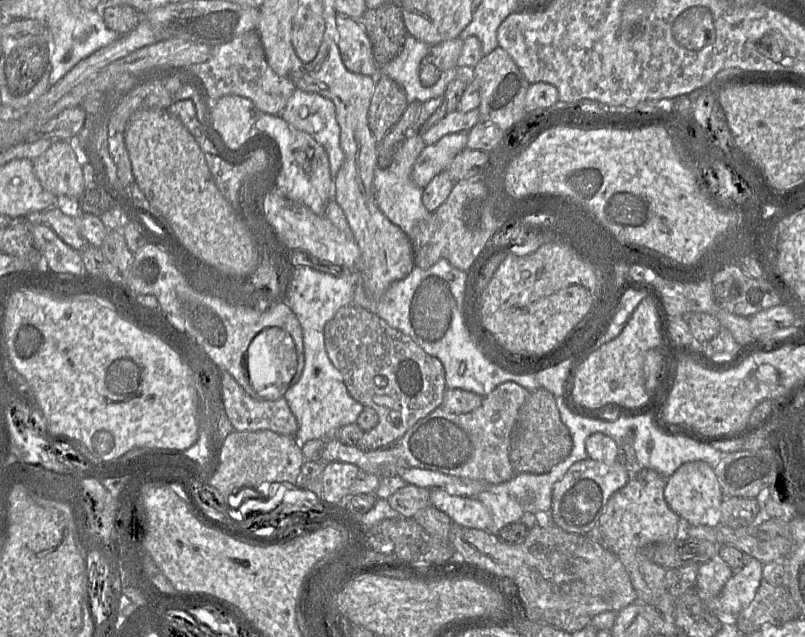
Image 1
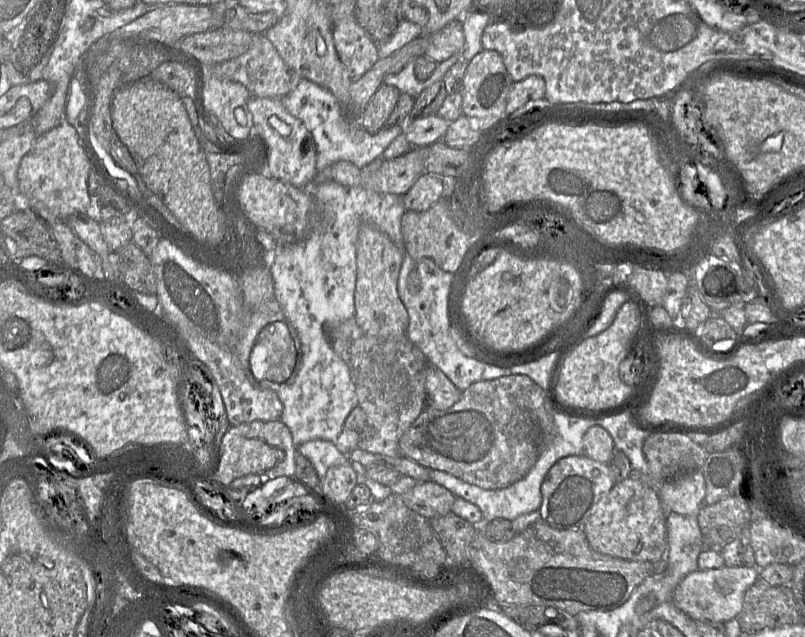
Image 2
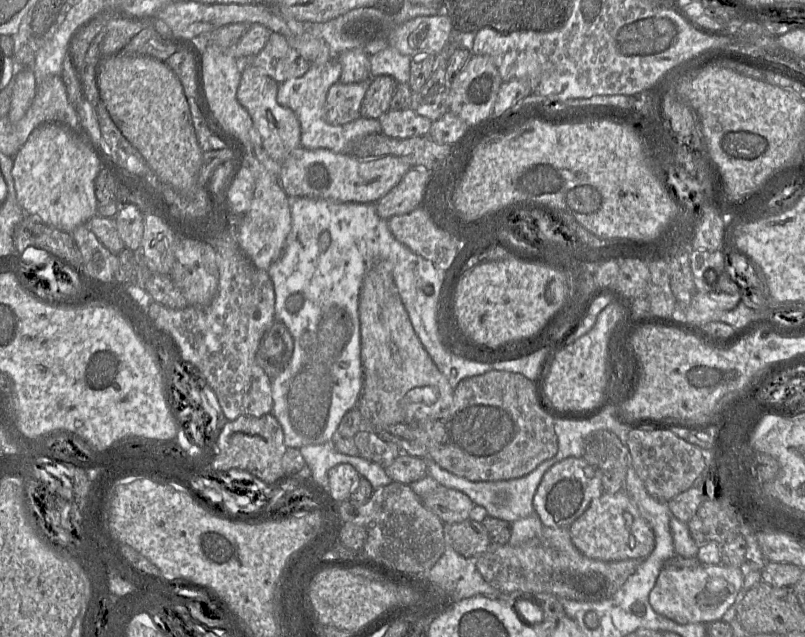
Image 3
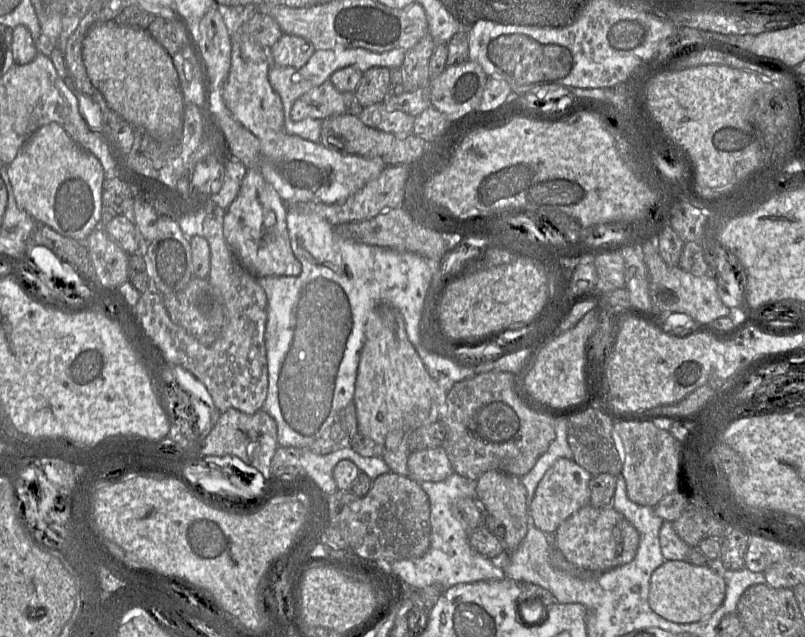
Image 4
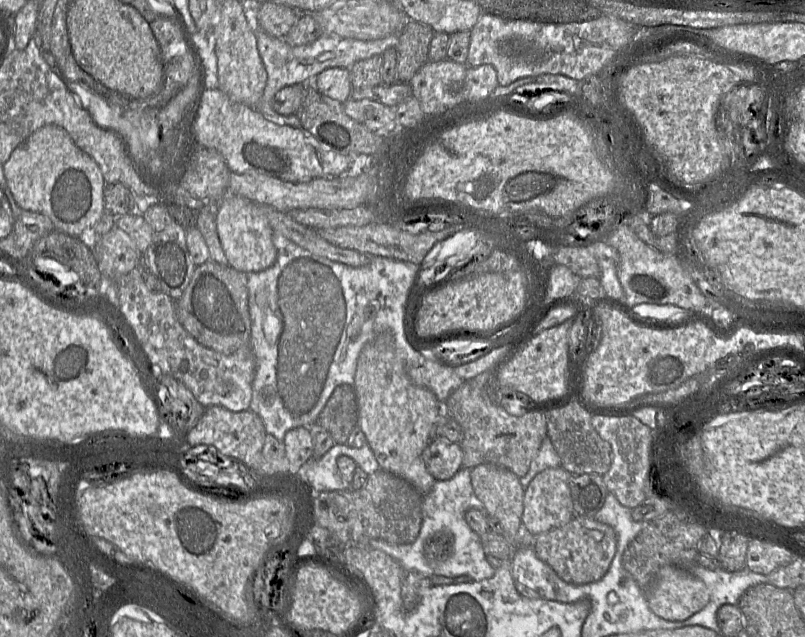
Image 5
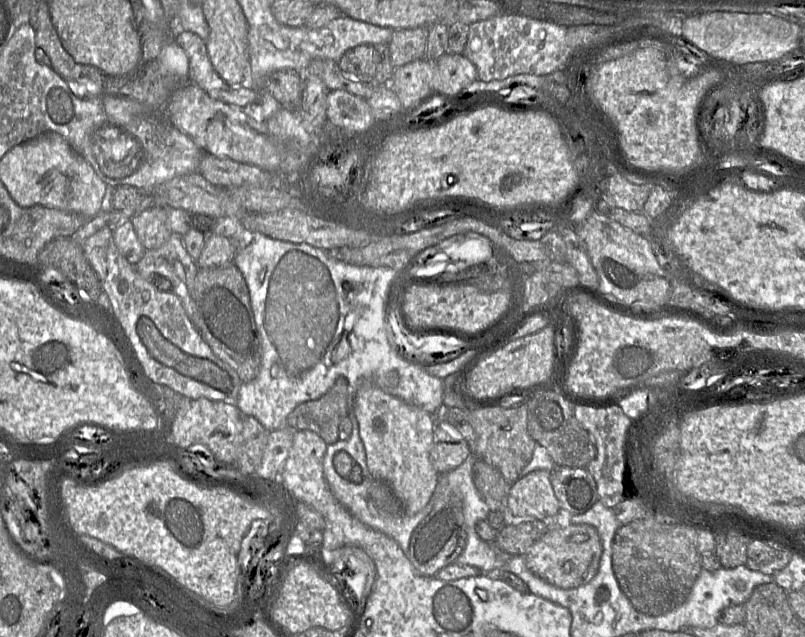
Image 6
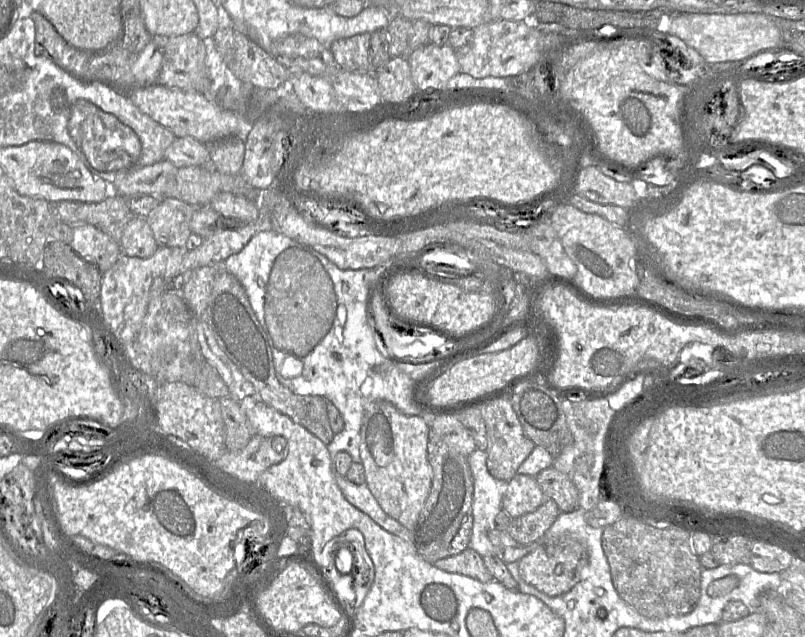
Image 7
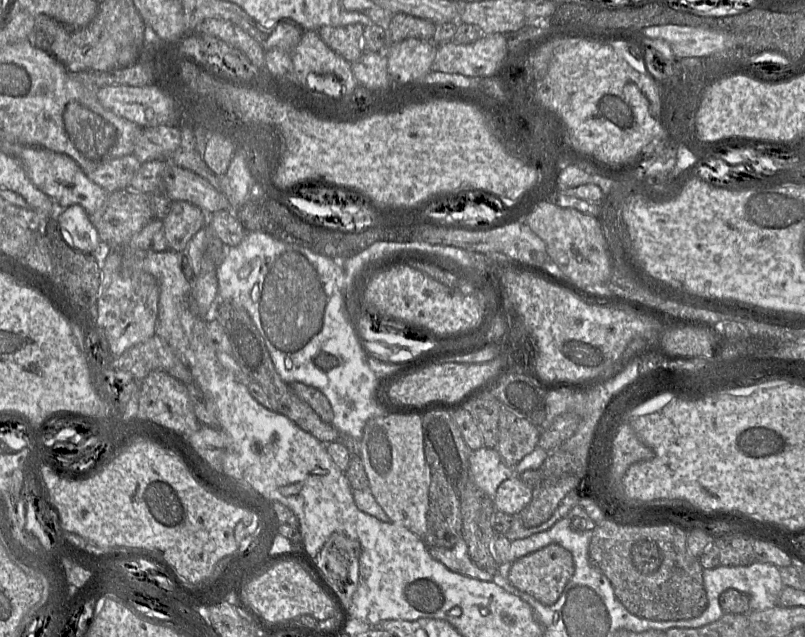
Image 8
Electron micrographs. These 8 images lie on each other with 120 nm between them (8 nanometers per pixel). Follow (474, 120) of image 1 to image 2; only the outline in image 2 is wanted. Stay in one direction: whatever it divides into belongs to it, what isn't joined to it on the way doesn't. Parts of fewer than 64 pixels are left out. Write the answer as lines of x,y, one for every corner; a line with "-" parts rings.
437,114
417,119
409,115
402,134
412,147
428,147
443,139
450,124

